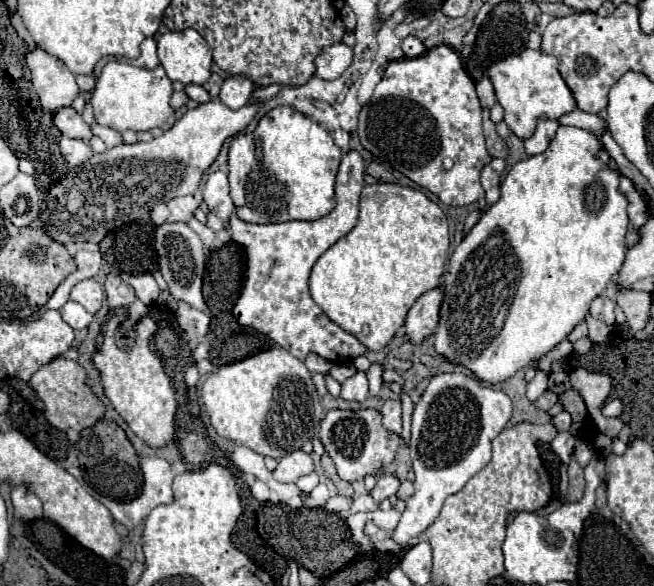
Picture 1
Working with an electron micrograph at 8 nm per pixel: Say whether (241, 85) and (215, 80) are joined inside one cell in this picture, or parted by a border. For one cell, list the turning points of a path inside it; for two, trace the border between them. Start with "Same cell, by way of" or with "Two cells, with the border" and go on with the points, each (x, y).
Two cells, with the border (217, 100), (224, 80)

